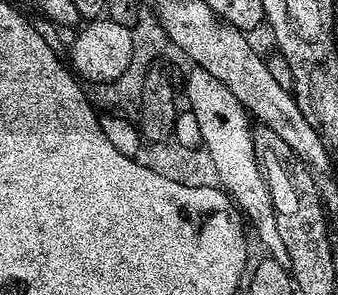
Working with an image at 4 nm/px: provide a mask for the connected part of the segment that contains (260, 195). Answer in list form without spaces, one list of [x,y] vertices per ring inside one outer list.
[[[195,66],[187,76],[187,92],[191,95],[191,112],[195,115],[195,124],[199,127],[199,136],[207,158],[213,160],[218,183],[231,197],[239,209],[244,221],[255,227],[259,240],[263,244],[281,245],[281,234],[277,234],[277,214],[273,210],[273,198],[267,189],[265,173],[259,169],[259,160],[253,150],[253,138],[249,134],[235,136],[235,112],[237,105],[233,90],[225,82],[217,82],[209,70]]]

